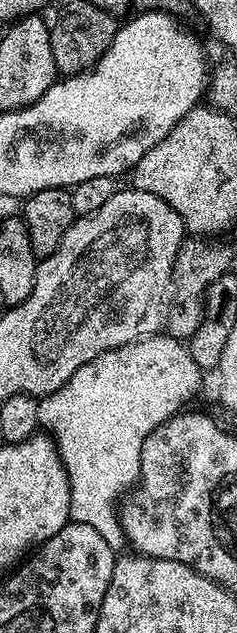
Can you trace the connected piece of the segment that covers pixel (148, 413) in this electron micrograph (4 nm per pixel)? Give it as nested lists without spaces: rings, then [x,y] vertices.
[[[144,337],[125,347],[97,355],[81,367],[57,391],[39,401],[39,424],[55,440],[65,475],[69,479],[71,520],[85,523],[104,535],[117,525],[117,506],[121,498],[138,482],[141,471],[141,447],[158,425],[174,417],[199,389],[205,377],[197,367],[190,348],[175,337]]]

